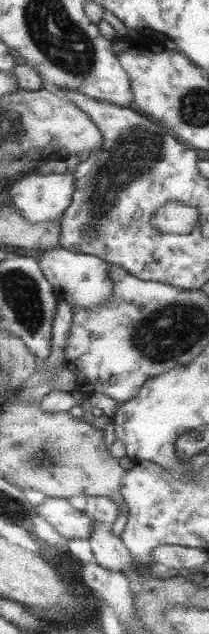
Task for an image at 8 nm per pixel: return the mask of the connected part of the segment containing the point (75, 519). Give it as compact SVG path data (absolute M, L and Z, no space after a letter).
M47 498L35 508L36 515L51 523L63 540L87 539L91 535L91 521L83 511L73 508L66 499Z

